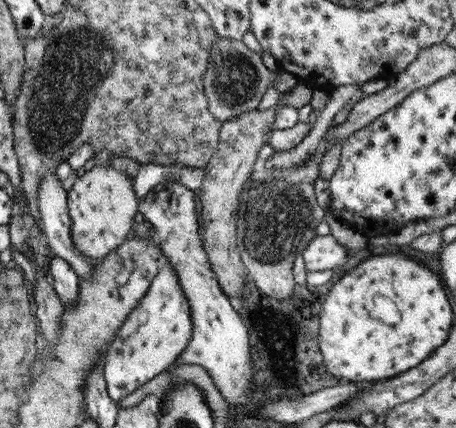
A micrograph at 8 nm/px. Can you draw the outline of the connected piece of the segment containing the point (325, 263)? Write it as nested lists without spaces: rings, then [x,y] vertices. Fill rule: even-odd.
[[[315,235],[301,253],[306,272],[333,270],[340,272],[341,265],[346,261],[345,248],[332,235]]]

